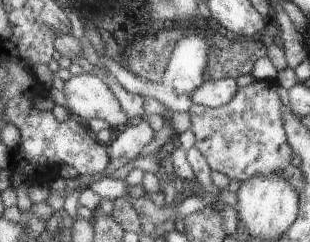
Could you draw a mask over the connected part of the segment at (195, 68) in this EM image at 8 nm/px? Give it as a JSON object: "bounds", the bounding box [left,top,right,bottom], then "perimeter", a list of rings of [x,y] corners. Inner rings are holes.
{"bounds":[100,29,211,112],"perimeter":[[[190,29],[186,30],[186,35],[175,45],[171,53],[171,58],[165,69],[165,76],[160,83],[144,80],[134,75],[129,69],[122,68],[118,57],[114,57],[112,60],[101,57],[100,59],[106,66],[106,69],[110,71],[112,77],[114,77],[126,91],[136,93],[136,95],[140,96],[148,95],[148,97],[153,97],[165,105],[170,112],[188,112],[190,106],[193,104],[191,102],[192,92],[197,87],[200,87],[202,82],[208,79],[204,68],[206,67],[209,45],[211,43],[207,40],[207,35],[206,29],[202,29],[202,31],[198,31],[198,29],[194,31],[190,31]]]}

